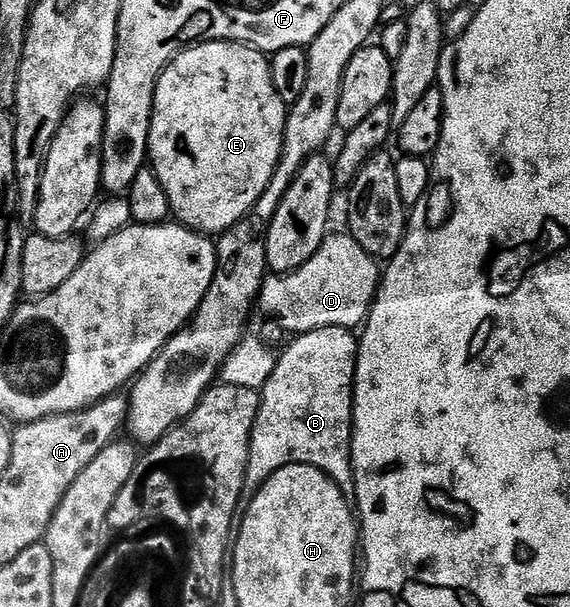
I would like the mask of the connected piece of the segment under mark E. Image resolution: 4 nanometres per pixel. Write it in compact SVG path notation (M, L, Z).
M212 39L195 43L170 60L154 90L149 162L168 193L173 218L184 227L221 236L250 214L272 181L286 140L288 105L276 93L270 60L249 43Z

